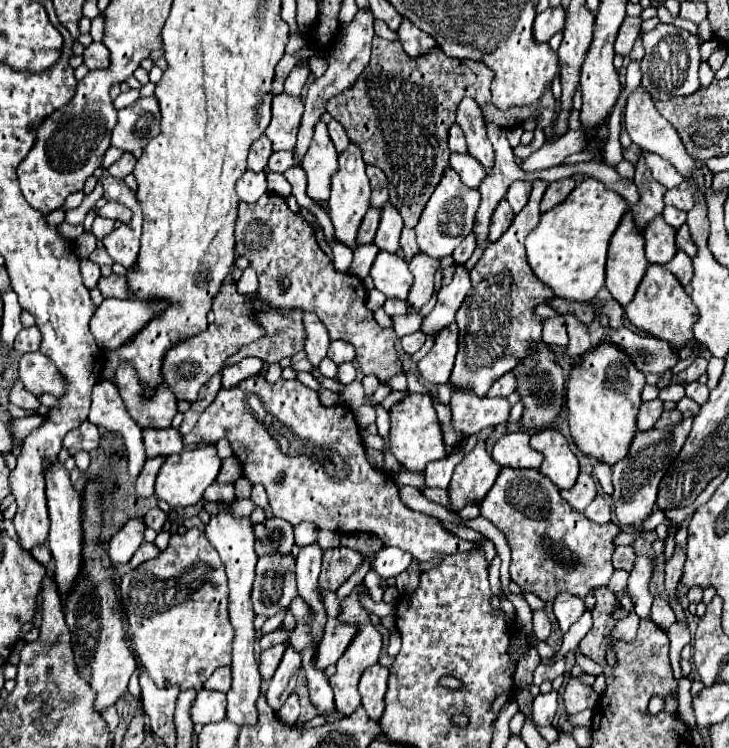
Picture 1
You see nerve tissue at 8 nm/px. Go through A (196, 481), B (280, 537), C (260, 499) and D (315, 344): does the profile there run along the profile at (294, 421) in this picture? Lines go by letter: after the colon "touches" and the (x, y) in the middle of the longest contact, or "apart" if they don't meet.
A: touches (199, 445)
B: touches (284, 520)
C: touches (265, 491)
D: apart

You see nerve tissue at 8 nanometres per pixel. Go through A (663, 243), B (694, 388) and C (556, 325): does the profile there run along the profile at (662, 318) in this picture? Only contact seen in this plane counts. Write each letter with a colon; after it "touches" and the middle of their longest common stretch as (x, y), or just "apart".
A: touches (656, 264)
B: apart
C: apart

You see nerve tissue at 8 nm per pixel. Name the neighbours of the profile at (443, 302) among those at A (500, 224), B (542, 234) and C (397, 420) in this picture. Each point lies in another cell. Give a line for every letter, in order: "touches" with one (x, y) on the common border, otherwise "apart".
A: apart
B: apart
C: apart

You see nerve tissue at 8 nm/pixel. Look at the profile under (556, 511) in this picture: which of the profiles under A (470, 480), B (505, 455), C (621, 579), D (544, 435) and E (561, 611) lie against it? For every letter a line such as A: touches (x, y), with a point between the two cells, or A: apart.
A: touches (492, 484)
B: touches (519, 468)
C: touches (610, 578)
D: touches (550, 479)
E: touches (571, 594)

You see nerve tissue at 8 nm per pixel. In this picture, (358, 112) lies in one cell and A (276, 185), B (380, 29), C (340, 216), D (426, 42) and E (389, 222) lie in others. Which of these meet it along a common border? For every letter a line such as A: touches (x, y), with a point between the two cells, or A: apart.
A: apart
B: touches (386, 39)
C: touches (360, 151)
D: touches (412, 56)
E: touches (397, 212)

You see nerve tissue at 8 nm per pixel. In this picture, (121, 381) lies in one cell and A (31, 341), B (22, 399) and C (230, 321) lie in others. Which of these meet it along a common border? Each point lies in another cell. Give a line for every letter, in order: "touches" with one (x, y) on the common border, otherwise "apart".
A: apart
B: apart
C: touches (170, 390)

